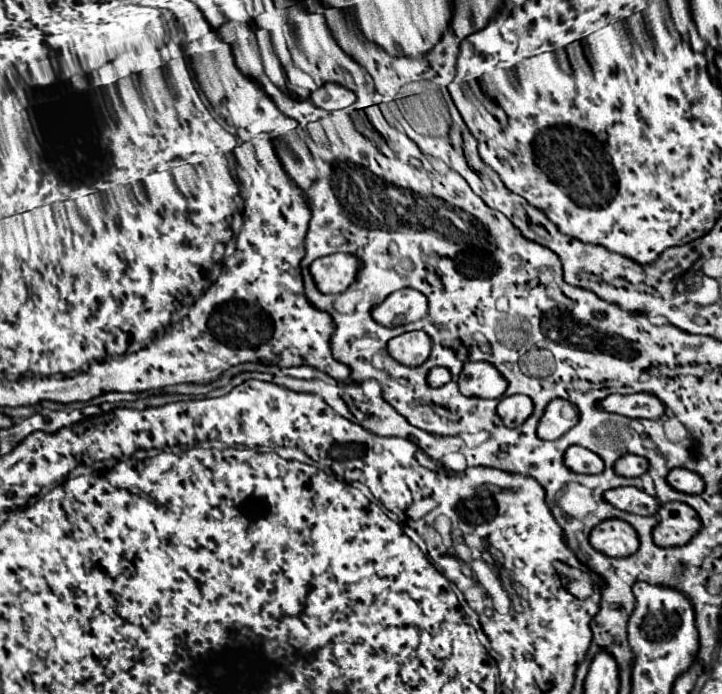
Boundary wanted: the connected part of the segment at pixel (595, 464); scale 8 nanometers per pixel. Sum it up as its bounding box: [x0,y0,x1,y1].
[564,445,604,475]

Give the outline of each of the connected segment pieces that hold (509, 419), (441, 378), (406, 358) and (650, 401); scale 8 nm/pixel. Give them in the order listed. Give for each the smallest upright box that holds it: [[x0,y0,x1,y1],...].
[[496,395,532,427],[428,367,450,387],[388,331,432,367],[596,393,666,419]]

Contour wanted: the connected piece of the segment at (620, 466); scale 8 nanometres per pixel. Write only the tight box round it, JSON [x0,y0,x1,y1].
[614,455,648,477]

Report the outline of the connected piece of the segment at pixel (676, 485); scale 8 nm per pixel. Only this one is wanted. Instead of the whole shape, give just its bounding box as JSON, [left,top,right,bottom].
[666,469,704,495]

